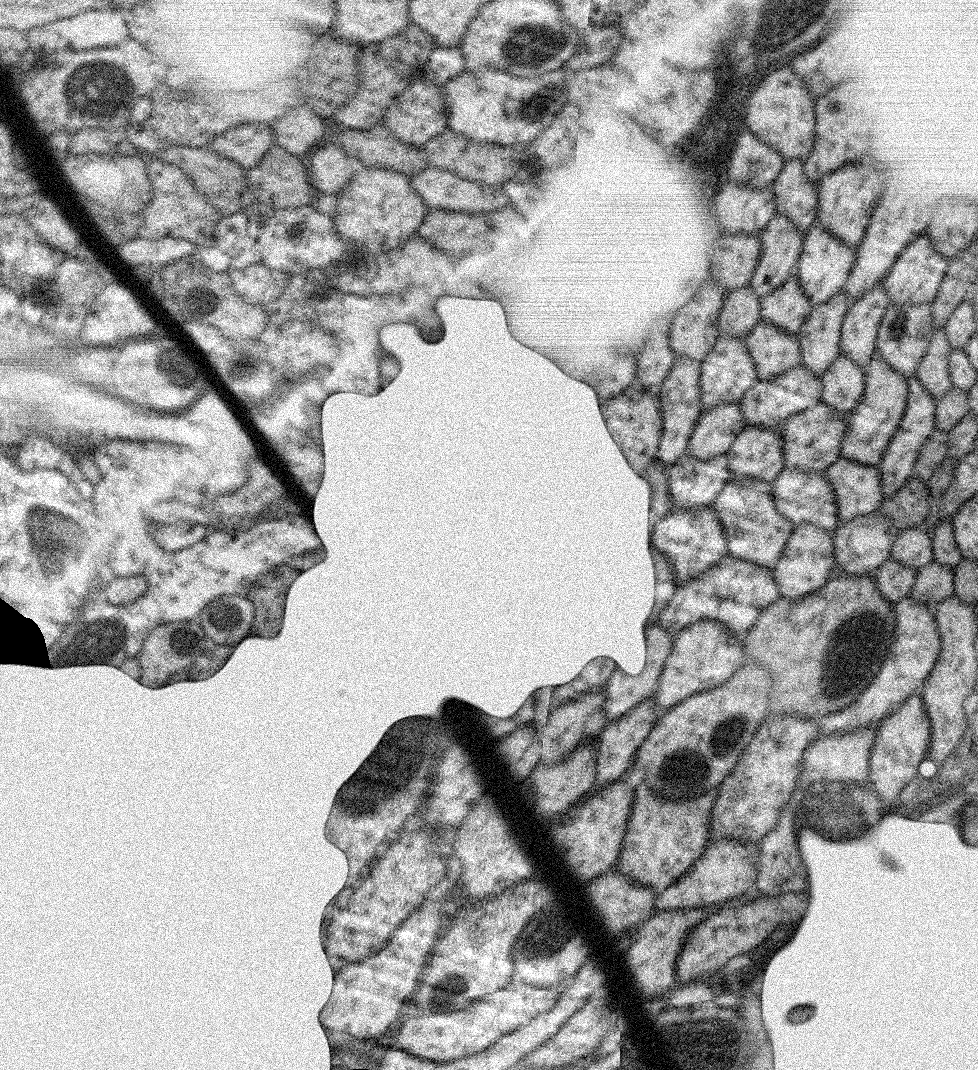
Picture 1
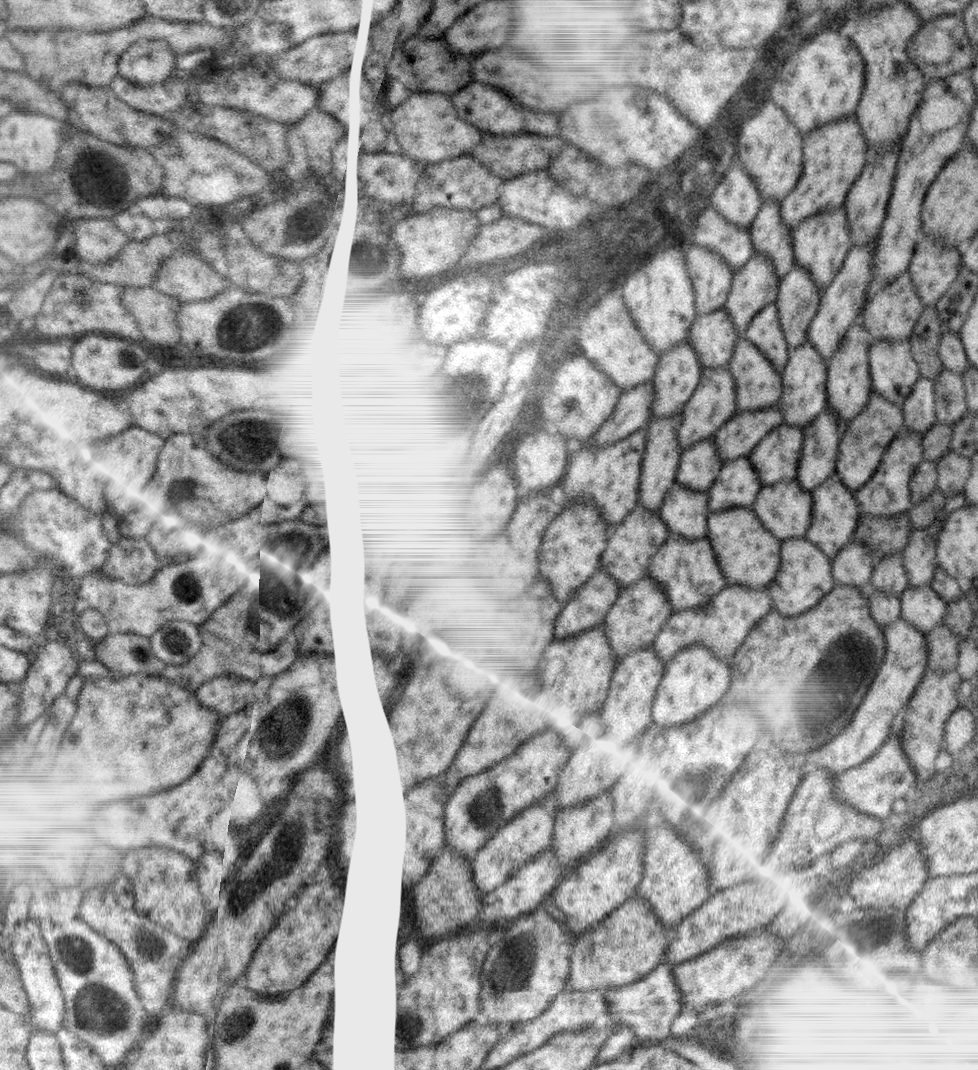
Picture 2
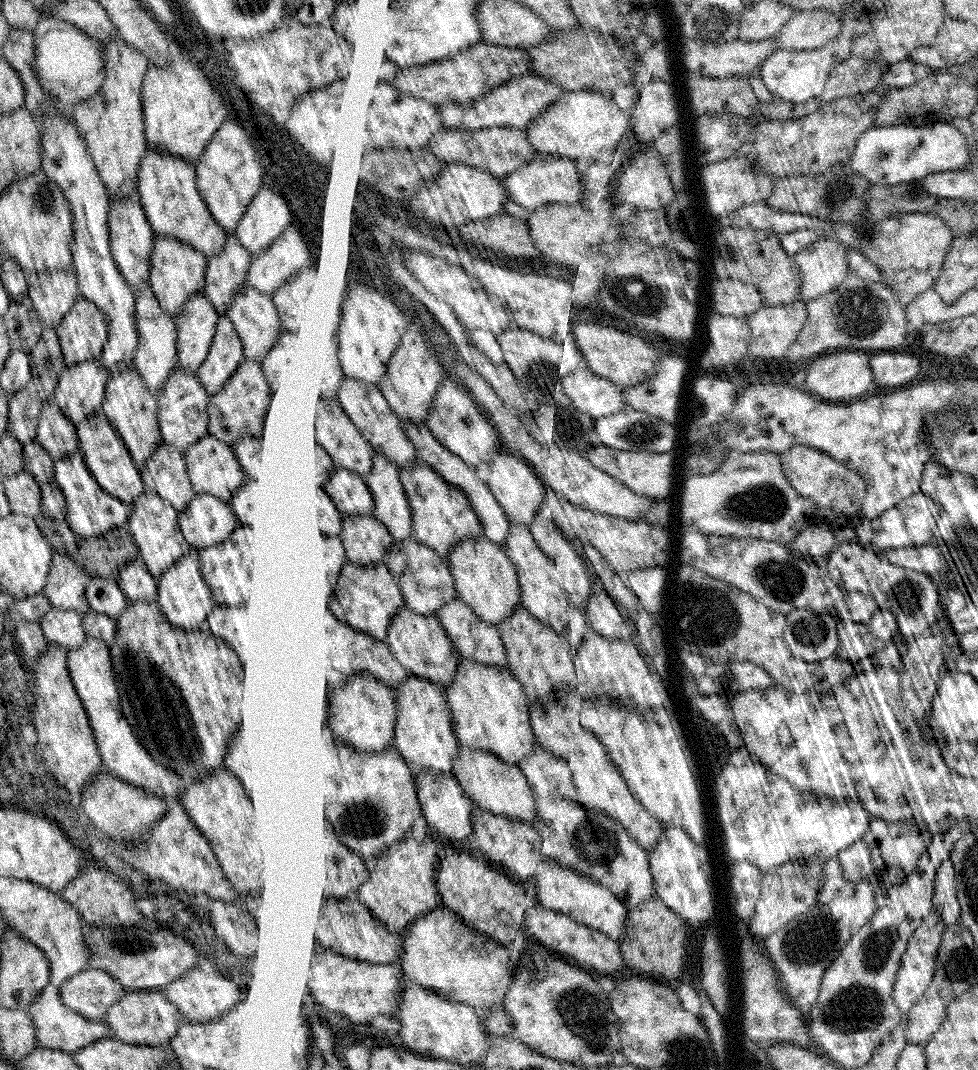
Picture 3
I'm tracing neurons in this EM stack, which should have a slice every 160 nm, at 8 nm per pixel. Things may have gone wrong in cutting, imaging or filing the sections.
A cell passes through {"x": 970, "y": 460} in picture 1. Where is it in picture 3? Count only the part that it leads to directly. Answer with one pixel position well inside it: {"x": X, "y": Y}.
{"x": 65, "y": 588}

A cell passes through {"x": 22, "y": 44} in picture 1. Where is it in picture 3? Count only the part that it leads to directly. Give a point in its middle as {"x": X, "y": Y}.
{"x": 957, "y": 43}

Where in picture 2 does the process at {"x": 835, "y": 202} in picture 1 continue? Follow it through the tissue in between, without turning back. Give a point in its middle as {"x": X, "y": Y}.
{"x": 821, "y": 244}

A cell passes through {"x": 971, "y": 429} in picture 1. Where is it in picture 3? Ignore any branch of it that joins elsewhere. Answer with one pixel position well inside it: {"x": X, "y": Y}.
{"x": 22, "y": 491}

